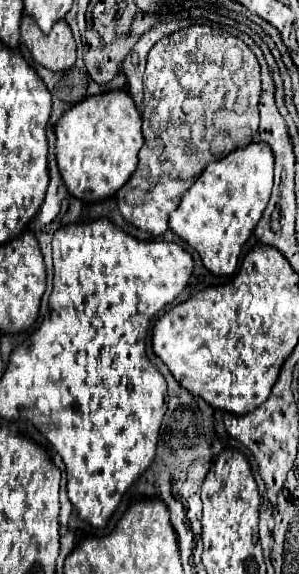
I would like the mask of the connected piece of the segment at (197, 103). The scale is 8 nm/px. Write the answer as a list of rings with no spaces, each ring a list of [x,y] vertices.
[[[190,25],[158,41],[148,53],[144,73],[144,147],[130,181],[116,193],[124,219],[162,235],[182,193],[208,163],[252,141],[260,123],[260,95],[260,65],[242,39],[208,25]]]

